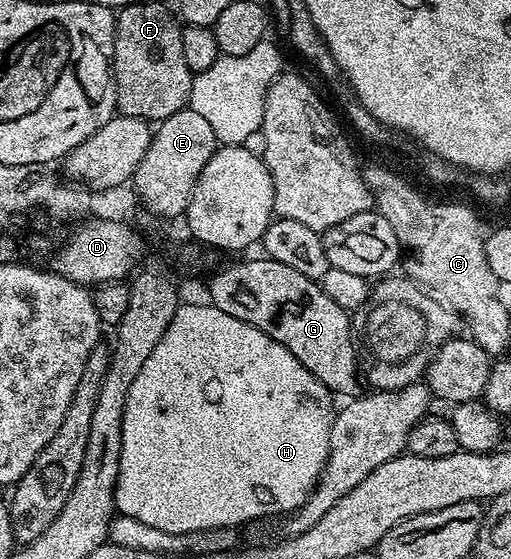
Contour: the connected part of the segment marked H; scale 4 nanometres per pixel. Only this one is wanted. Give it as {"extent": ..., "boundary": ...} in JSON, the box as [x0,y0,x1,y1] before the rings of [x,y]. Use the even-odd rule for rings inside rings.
{"extent":[116,303,334,533],"boundary":[[[211,303],[181,304],[174,319],[170,319],[170,327],[166,327],[162,339],[158,339],[158,347],[154,347],[154,351],[150,351],[150,359],[142,363],[142,371],[138,371],[124,404],[122,455],[116,484],[117,510],[149,524],[150,527],[172,533],[240,527],[243,526],[243,521],[252,521],[255,517],[266,516],[267,513],[291,514],[307,501],[308,494],[315,489],[316,482],[320,479],[324,464],[328,462],[328,444],[334,416],[332,401],[333,394],[328,392],[326,386],[314,379],[314,375],[310,375],[310,371],[306,371],[306,367],[302,367],[302,363],[298,363],[298,359],[294,359],[294,355],[290,355],[290,351],[286,351],[282,343],[258,331],[258,327],[242,319],[234,319],[234,315],[226,315],[226,311],[218,311],[218,307]]]}

